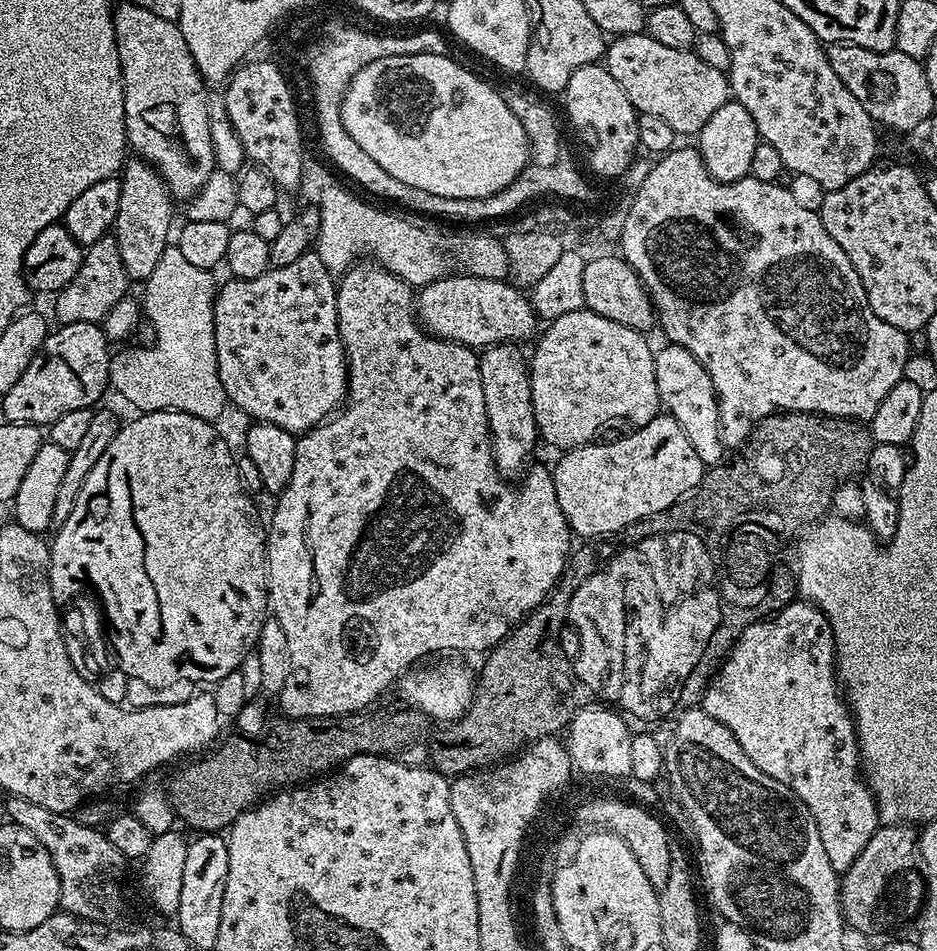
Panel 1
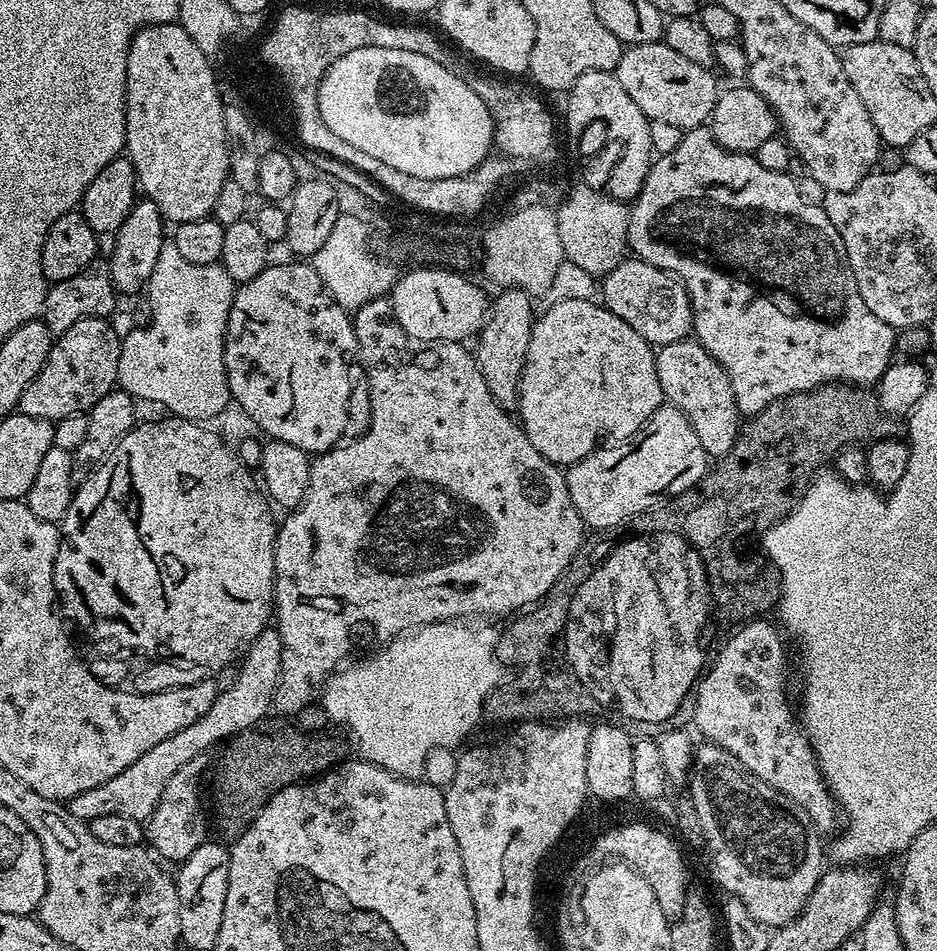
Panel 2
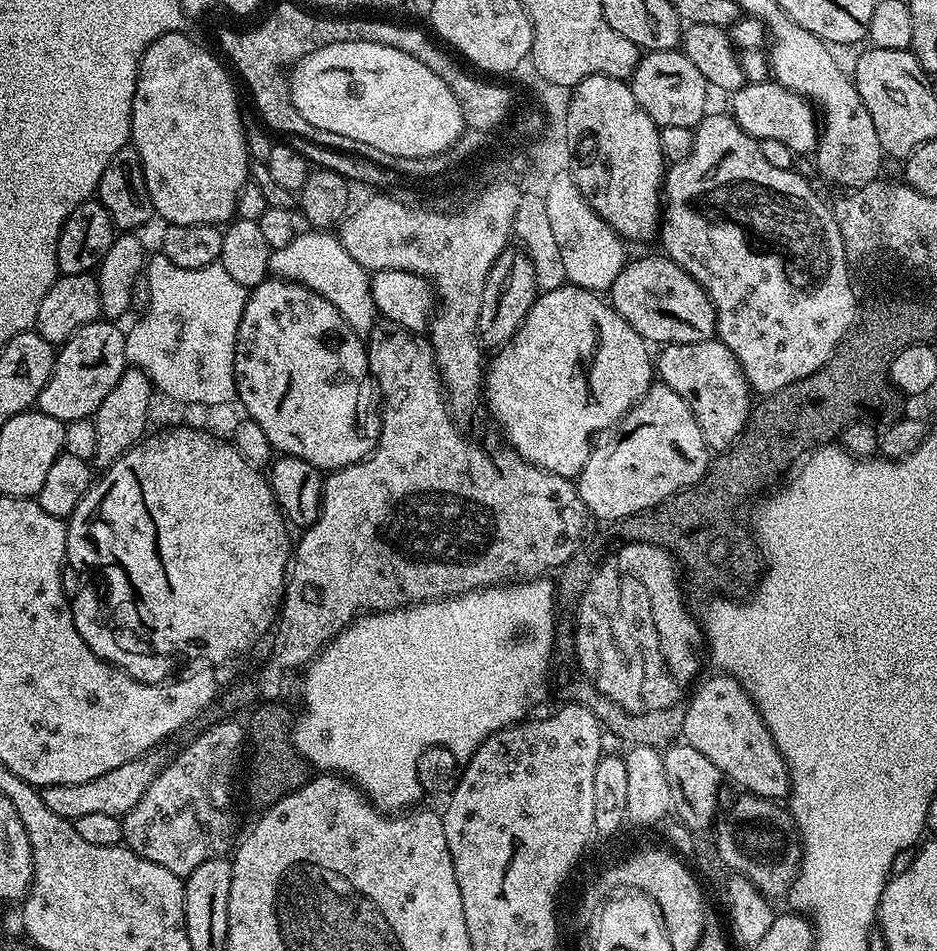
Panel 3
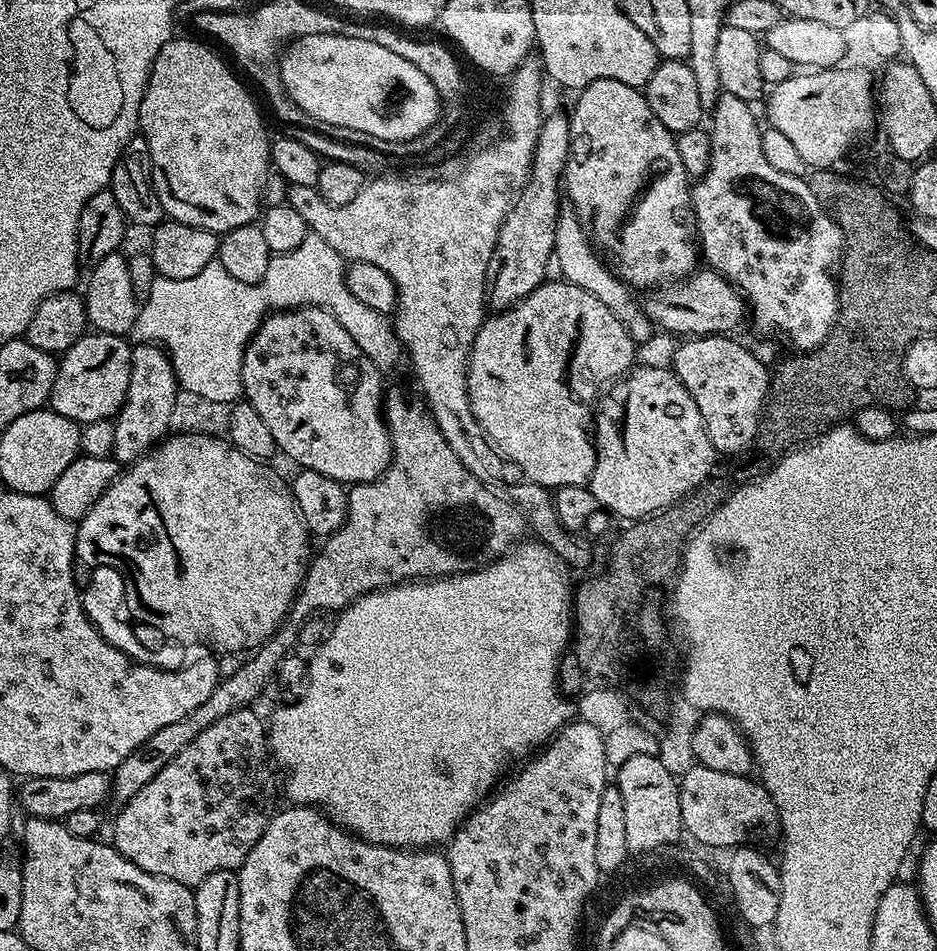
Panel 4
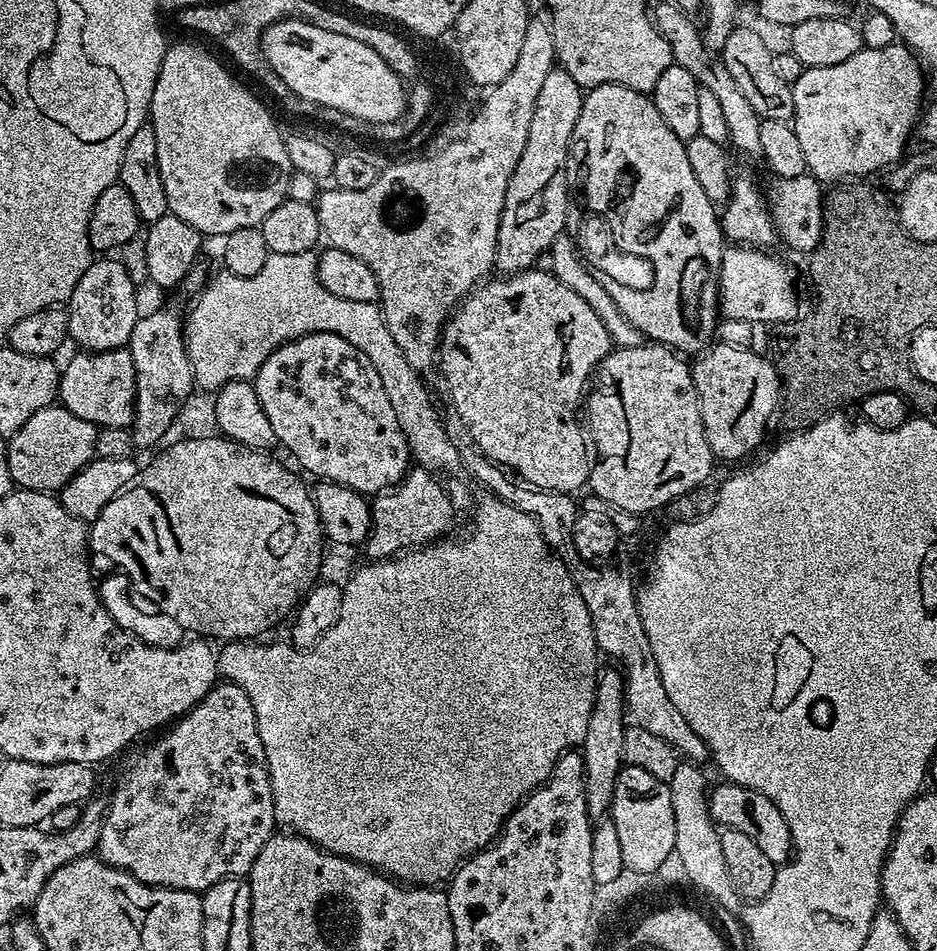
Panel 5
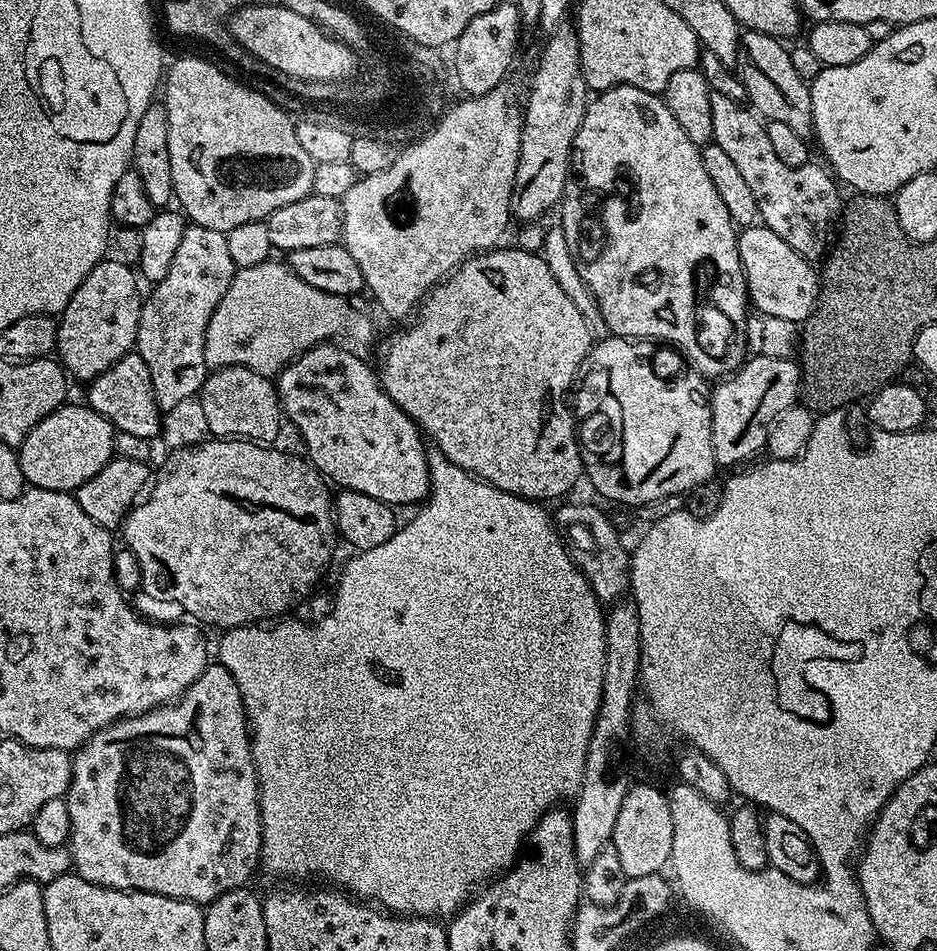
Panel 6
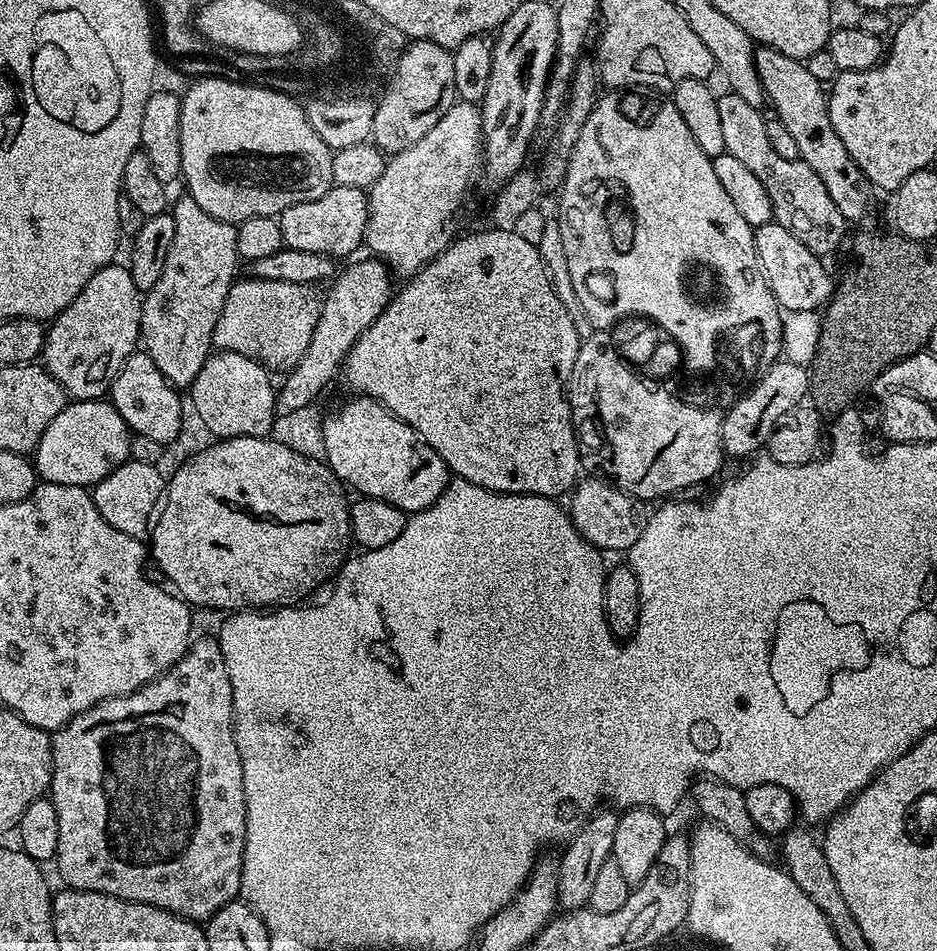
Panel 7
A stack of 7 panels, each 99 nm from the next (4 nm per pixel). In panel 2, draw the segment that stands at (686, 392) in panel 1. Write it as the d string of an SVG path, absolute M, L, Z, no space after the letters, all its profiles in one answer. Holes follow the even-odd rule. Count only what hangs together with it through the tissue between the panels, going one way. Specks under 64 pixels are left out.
M695 339L679 340L659 345L654 352L658 382L664 391L665 401L671 407L682 410L682 414L694 426L694 434L698 434L698 442L702 442L702 450L709 457L719 458L731 450L740 434L742 417L738 410L738 402L734 398L734 386L730 386L730 378L724 367L713 358Z

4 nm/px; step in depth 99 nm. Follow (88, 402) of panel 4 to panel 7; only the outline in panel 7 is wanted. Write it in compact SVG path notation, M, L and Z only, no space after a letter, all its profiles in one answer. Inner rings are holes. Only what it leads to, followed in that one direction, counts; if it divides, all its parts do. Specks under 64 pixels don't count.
M137 350L133 352L132 357L124 363L122 370L114 378L110 389L110 402L116 407L118 414L122 414L122 418L135 435L145 436L167 446L170 442L174 442L174 438L178 438L178 426L182 426L182 397L179 395L181 396L181 393L176 385L171 384L164 377L162 370L154 366L152 359L143 350Z

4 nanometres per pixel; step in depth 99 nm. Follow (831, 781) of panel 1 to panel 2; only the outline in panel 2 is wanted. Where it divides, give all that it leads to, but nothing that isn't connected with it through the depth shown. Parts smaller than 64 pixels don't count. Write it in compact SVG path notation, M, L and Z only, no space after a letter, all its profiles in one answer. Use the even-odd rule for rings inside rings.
M755 618L747 624L739 625L719 645L710 667L694 689L697 700L697 709L693 714L694 728L704 735L703 739L707 743L722 746L722 750L730 750L730 754L734 754L738 763L750 774L762 778L766 786L774 786L774 790L786 794L790 802L798 802L798 806L807 810L817 832L835 833L836 823L841 823L842 820L840 805L836 803L824 776L820 773L816 756L812 753L804 729L798 723L793 701L792 704L788 701L789 645L786 643L785 633L775 623L772 625L766 619L768 618Z

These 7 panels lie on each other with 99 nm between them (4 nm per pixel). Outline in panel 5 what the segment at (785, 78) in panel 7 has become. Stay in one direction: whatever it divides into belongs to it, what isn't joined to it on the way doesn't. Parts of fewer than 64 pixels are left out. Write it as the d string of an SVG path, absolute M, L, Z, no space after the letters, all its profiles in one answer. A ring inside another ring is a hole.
M737 26L726 38L722 49L722 59L726 70L738 82L738 90L746 94L750 106L754 106L757 114L766 120L787 120L794 117L794 94L791 84L782 82L781 76L774 70L772 57L773 49L768 49L768 44L752 28Z

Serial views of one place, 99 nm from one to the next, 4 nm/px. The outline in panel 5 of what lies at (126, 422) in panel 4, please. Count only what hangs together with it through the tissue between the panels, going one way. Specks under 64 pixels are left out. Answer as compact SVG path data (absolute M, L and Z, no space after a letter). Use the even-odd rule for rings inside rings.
M160 308L149 316L141 315L128 339L126 347L134 358L136 371L136 417L130 431L137 449L155 449L161 443L159 440L168 436L182 402L194 391L196 379L190 366L188 345L184 343L184 326L185 321L178 313Z

